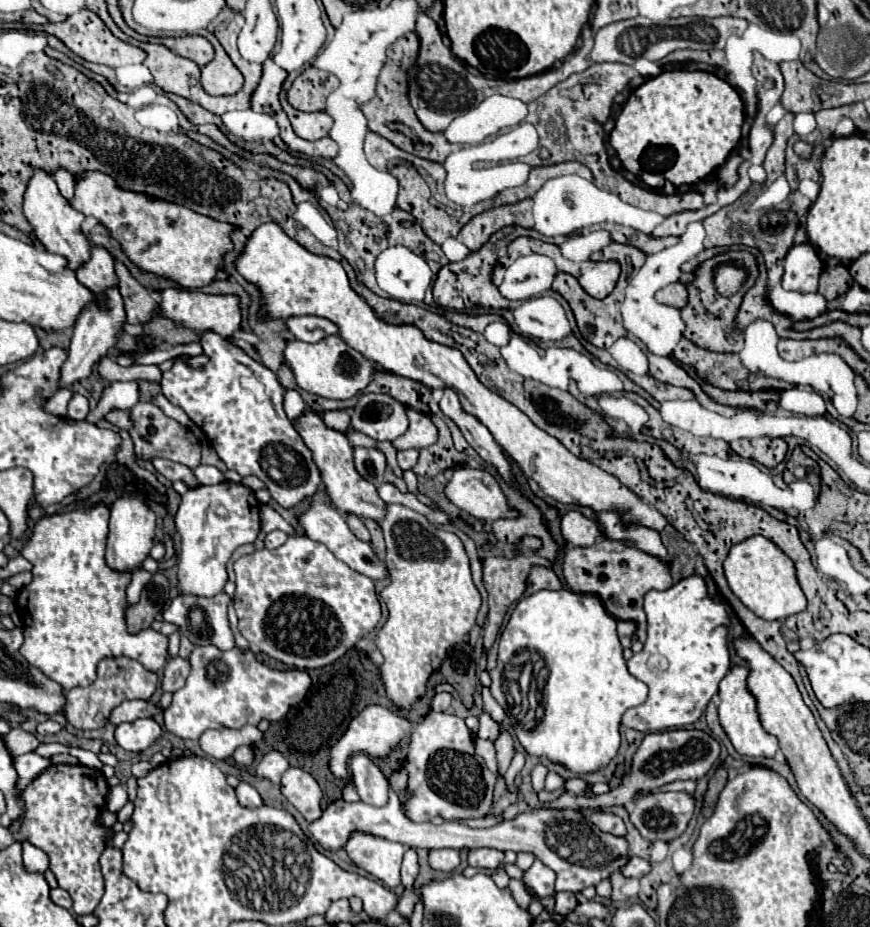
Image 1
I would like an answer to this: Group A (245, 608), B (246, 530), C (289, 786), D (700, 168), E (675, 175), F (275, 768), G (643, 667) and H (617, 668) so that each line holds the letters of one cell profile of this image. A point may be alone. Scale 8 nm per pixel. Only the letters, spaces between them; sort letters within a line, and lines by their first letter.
A
B
C
D E
F
G
H

